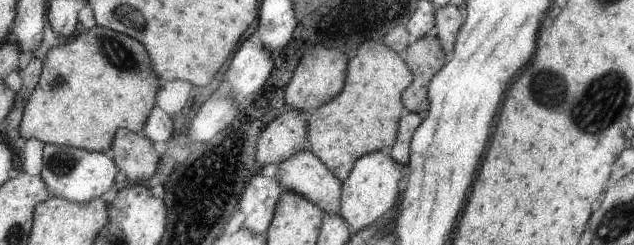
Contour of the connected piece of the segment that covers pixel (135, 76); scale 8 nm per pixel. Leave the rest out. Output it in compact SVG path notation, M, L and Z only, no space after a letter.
M96 25L78 34L76 38L52 48L46 54L46 64L38 86L34 88L23 111L19 134L26 140L37 139L46 145L75 147L108 154L113 147L114 136L122 128L140 134L144 131L146 120L149 120L150 112L153 112L156 104L156 92L158 78L152 72L146 48L138 40Z

